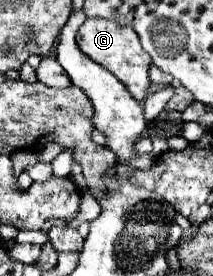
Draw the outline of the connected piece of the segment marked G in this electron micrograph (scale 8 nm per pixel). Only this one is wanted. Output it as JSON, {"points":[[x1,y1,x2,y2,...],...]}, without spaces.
{"points":[[87,18,77,32,77,46,93,62,107,68,113,76,117,76,121,82,125,82,127,90,133,94,133,98,137,98,137,102,143,102,147,98,147,92,149,92,149,86,151,86,151,80,149,80,151,58,143,50,137,34,131,26,119,26,115,20]]}

